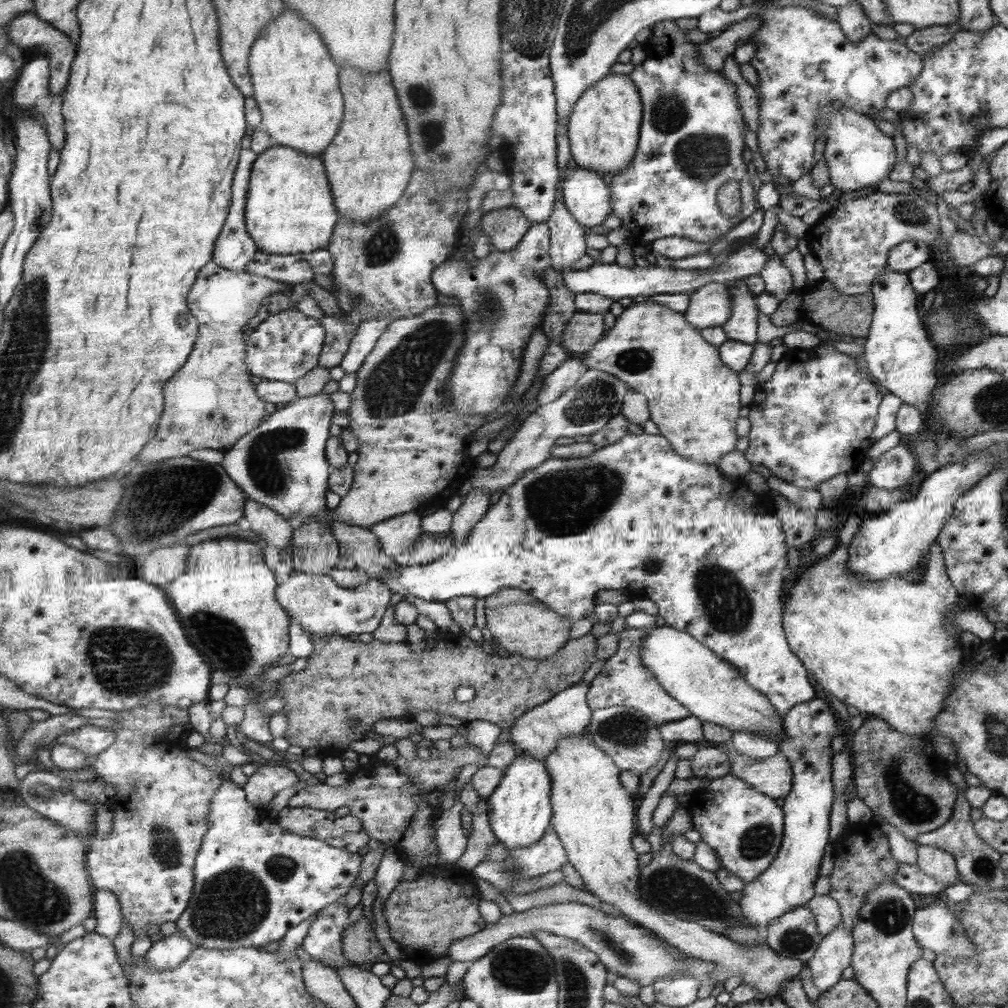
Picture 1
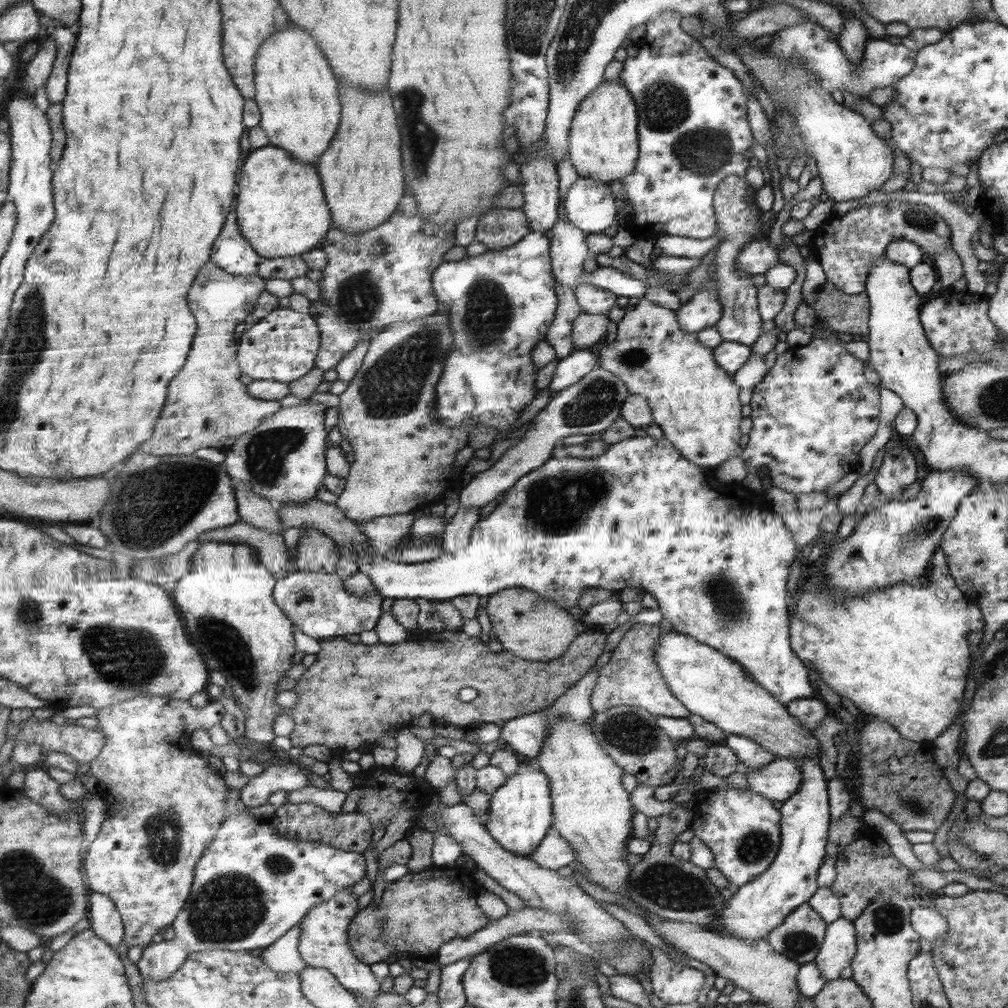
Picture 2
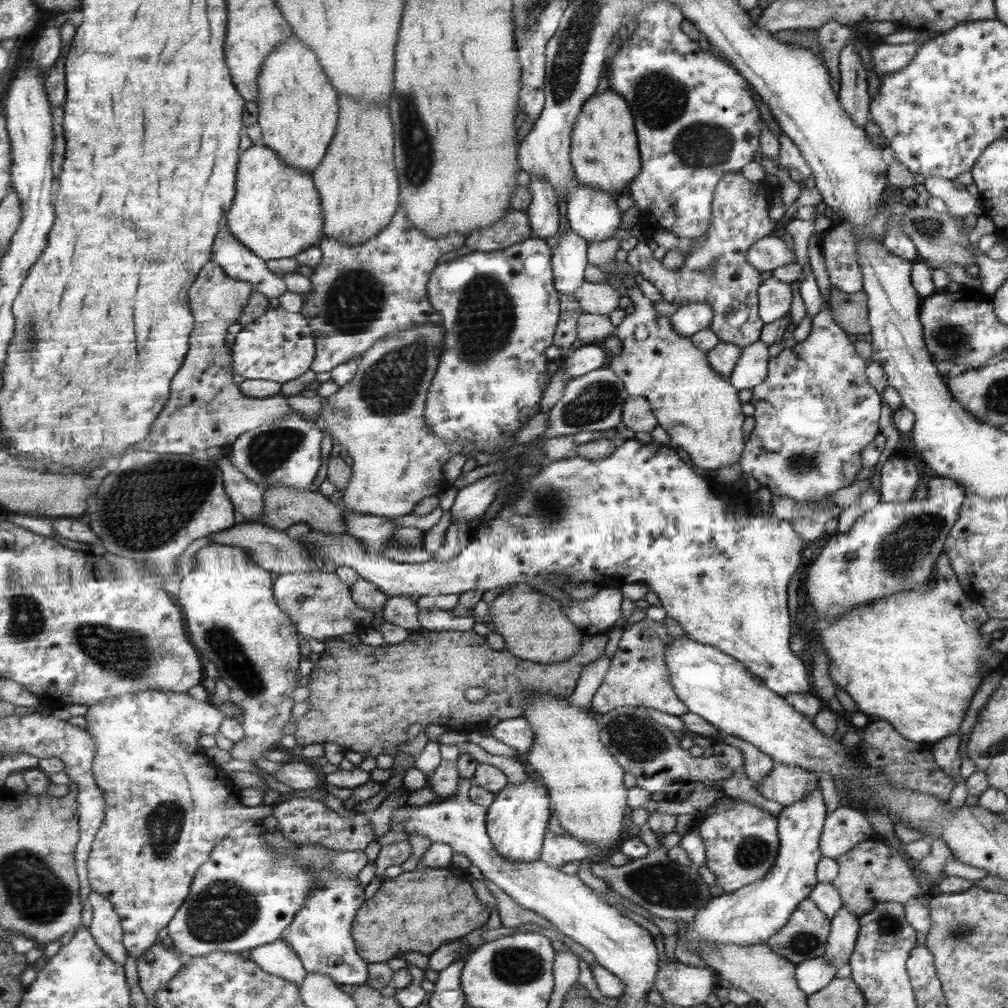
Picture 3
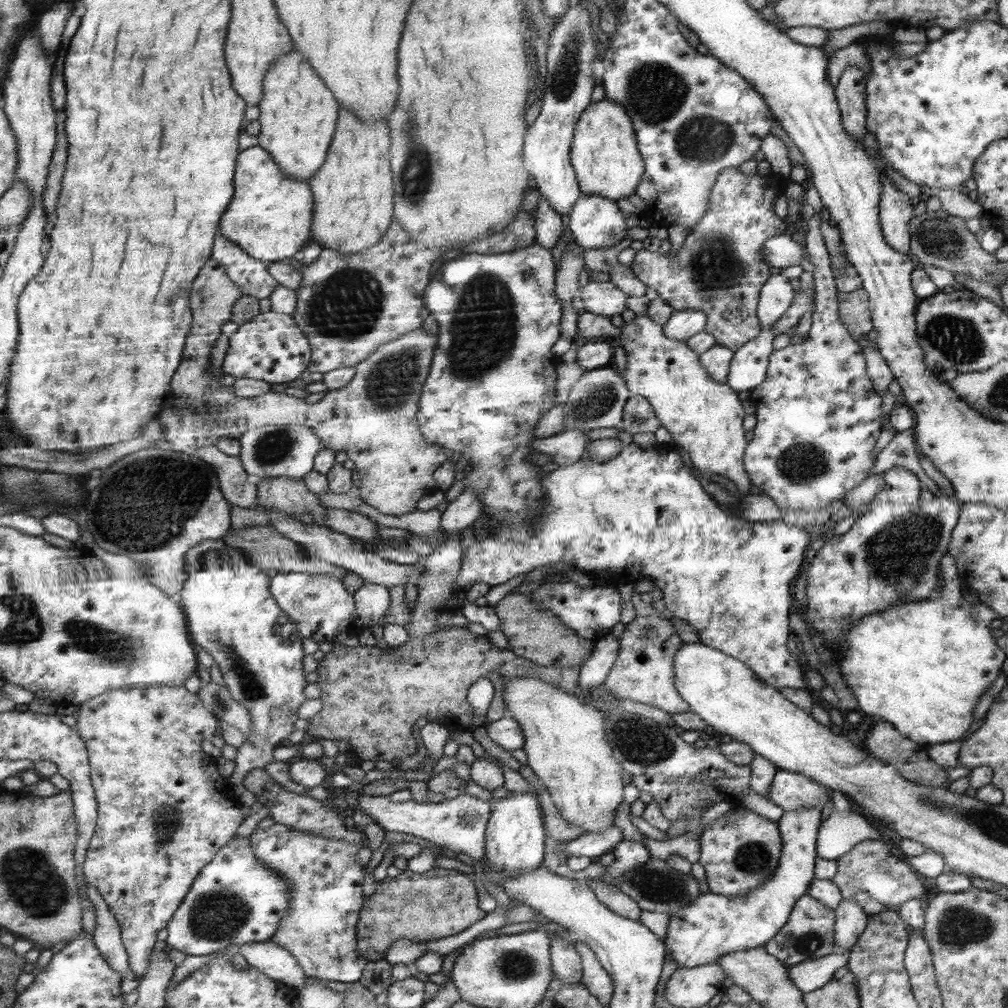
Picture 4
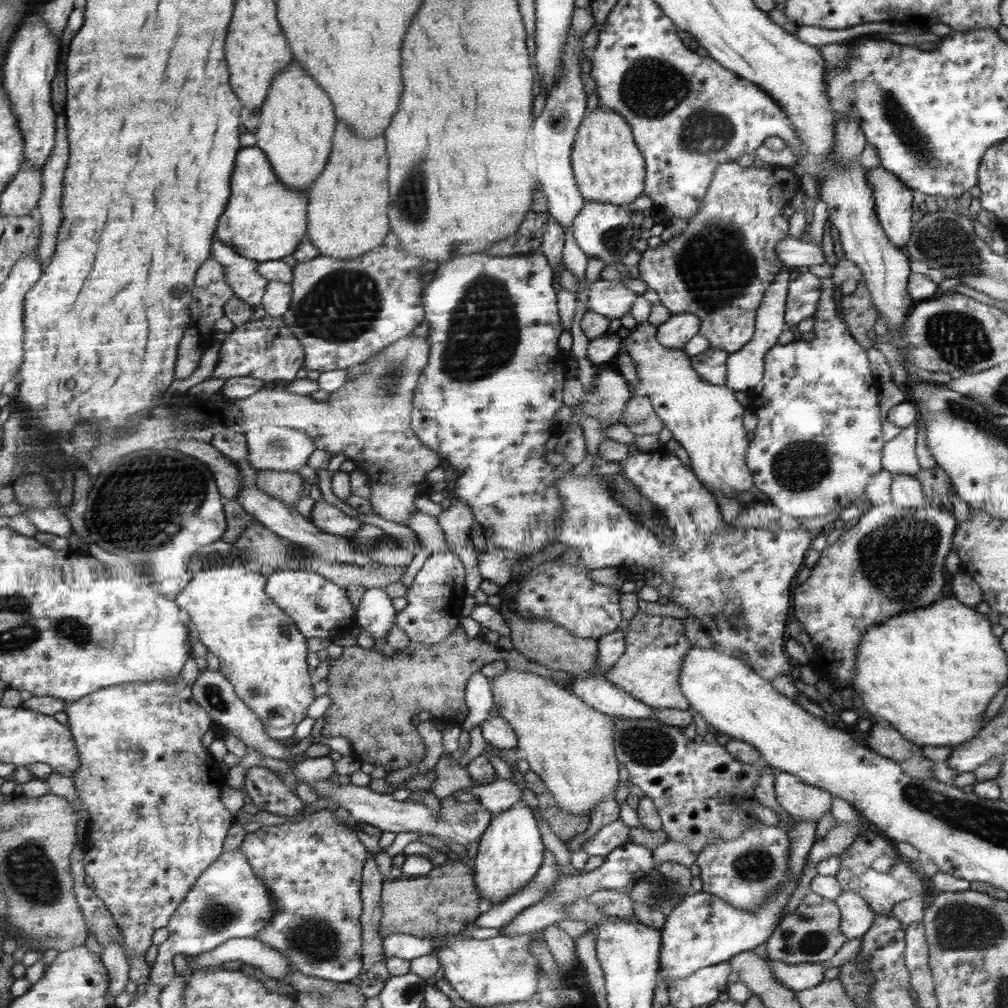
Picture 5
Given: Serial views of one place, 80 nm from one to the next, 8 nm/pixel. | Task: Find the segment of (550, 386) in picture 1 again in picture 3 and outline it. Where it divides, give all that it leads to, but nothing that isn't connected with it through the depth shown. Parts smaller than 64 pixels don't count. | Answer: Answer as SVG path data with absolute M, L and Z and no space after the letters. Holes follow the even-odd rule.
M598 344L584 345L576 349L569 358L563 360L561 369L569 380L583 373L592 372L607 364L608 352Z

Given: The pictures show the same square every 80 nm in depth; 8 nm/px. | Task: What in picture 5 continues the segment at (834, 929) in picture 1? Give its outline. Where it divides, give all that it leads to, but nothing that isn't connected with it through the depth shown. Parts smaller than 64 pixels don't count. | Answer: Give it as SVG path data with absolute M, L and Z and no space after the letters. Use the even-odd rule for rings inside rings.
M842 890L834 903L840 912L839 926L845 940L853 940L865 935L877 917L861 896L853 891Z

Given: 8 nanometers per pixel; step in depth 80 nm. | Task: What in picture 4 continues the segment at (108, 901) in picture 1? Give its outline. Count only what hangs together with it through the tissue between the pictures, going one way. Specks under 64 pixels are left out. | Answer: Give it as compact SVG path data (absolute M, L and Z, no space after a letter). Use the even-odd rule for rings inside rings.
M86 883L85 892L89 894L89 899L97 910L97 925L92 935L95 945L124 982L130 971L130 956L123 943L121 925L96 886Z

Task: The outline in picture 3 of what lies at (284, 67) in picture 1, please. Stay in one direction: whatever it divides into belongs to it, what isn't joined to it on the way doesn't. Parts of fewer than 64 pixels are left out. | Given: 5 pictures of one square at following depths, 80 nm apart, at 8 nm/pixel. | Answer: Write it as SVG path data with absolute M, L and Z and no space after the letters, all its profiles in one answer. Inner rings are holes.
M293 36L281 42L281 46L276 46L271 51L267 62L263 62L263 72L258 78L258 92L256 105L259 117L256 124L260 128L260 144L274 149L283 164L309 173L313 171L326 154L327 144L331 142L331 136L335 132L335 120L337 120L337 94L329 86L313 52L307 50Z

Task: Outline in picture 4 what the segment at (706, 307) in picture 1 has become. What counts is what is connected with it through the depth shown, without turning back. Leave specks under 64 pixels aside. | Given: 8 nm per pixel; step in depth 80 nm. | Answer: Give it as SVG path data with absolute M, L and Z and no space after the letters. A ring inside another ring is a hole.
M675 310L663 324L663 333L671 340L686 343L691 336L704 330L706 322L704 312L700 310Z

